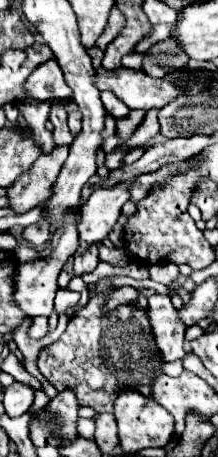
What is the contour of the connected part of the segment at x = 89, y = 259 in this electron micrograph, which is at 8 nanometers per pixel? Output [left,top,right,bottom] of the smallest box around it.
[75,246,99,276]

